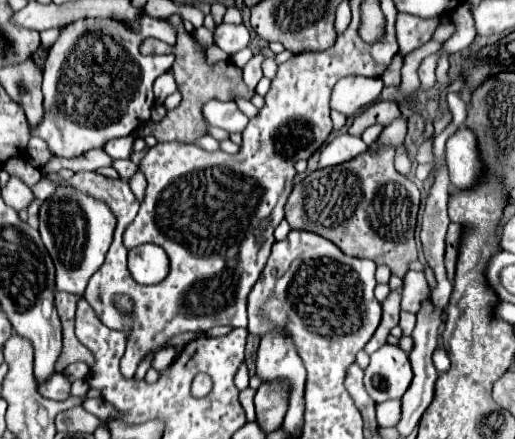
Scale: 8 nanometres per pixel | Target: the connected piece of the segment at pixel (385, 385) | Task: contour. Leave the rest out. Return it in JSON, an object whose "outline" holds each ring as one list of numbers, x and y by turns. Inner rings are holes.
{"outline":[[384,345,370,355,370,363,364,369,364,387,376,401,400,399,412,381,412,367,408,355,394,345]]}

